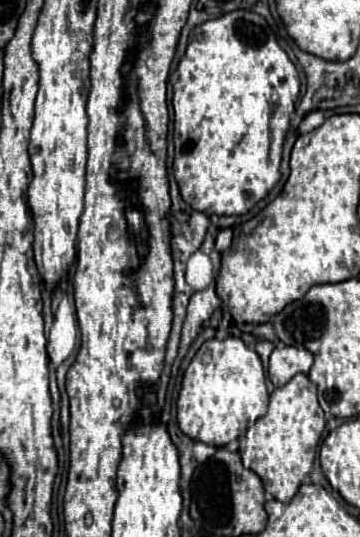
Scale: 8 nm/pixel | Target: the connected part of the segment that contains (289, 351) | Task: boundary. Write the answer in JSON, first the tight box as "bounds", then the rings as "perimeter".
{"bounds":[268,344,314,388],"perimeter":[[[280,344],[274,348],[270,356],[268,376],[276,388],[284,386],[292,376],[304,372],[308,374],[314,356],[306,348]]]}

